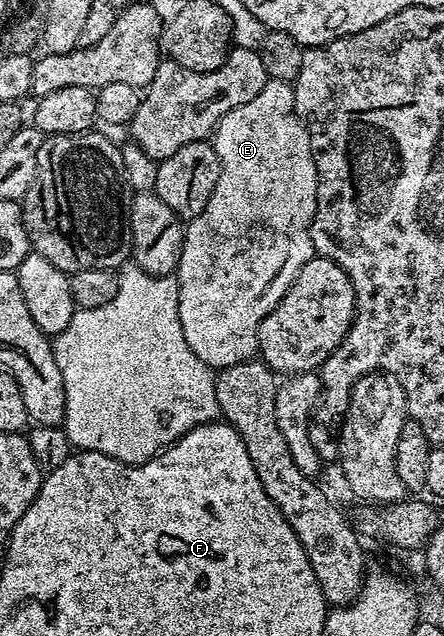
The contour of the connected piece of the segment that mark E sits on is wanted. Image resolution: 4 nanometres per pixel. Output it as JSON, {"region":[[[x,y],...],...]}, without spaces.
{"region":[[[270,79],[263,85],[263,89],[259,89],[259,93],[255,93],[255,97],[251,97],[251,101],[228,111],[217,123],[217,130],[211,136],[211,146],[217,155],[217,163],[219,168],[221,167],[221,172],[218,173],[217,180],[213,183],[213,192],[210,193],[205,208],[193,220],[188,220],[181,260],[175,272],[175,282],[179,325],[191,353],[195,353],[195,357],[199,357],[199,361],[203,361],[207,366],[220,369],[236,363],[245,363],[258,354],[257,330],[259,325],[273,312],[277,302],[287,293],[299,269],[303,269],[303,265],[307,265],[307,261],[314,258],[315,252],[313,244],[309,242],[307,230],[307,212],[317,202],[317,170],[311,153],[309,134],[301,123],[301,118],[297,116],[297,110],[293,104],[292,86],[283,79]]]}

